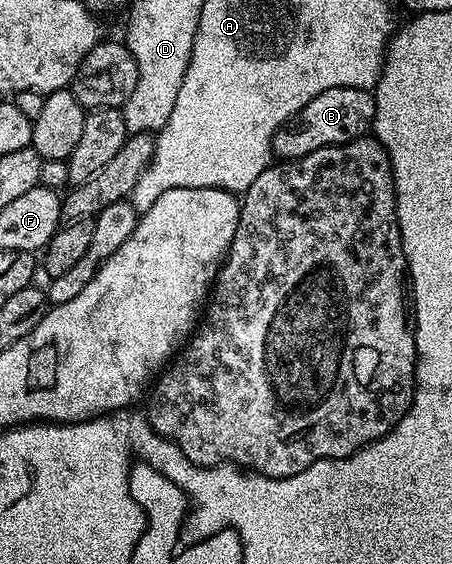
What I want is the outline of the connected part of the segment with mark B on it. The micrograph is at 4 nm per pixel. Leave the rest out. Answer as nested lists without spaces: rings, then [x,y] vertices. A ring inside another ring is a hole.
[[[338,87],[317,93],[309,105],[275,134],[273,151],[280,160],[300,159],[322,147],[335,143],[348,143],[366,136],[375,118],[375,98],[370,90],[362,87]]]

